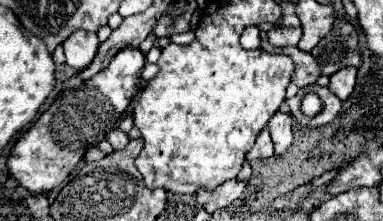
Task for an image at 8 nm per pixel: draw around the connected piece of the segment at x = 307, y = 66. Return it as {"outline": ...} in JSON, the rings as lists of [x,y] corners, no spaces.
{"outline":[[[271,46],[271,48],[267,48],[267,52],[283,52],[283,54],[287,54],[295,62],[295,72],[293,72],[293,78],[291,80],[299,88],[317,82],[317,78],[321,76],[321,68],[315,62],[315,58],[309,52],[299,50],[297,46],[293,46],[293,48],[273,48]]]}

